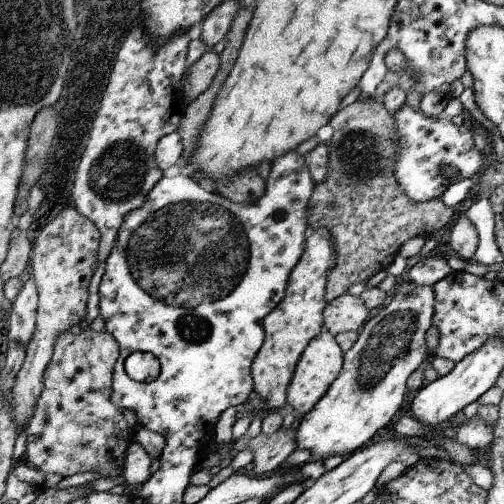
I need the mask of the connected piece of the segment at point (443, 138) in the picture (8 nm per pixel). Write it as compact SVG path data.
M406 104L394 115L397 139L397 158L394 172L399 187L416 202L441 197L452 184L442 175L442 166L453 166L464 178L474 178L483 164L482 153L474 145L470 124L459 127L452 121L426 116L420 109L413 110Z

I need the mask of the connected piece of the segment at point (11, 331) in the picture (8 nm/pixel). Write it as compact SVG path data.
M32 276L24 277L23 287L18 296L11 303L11 312L8 314L7 335L12 342L20 346L27 346L32 340L37 323L38 291Z

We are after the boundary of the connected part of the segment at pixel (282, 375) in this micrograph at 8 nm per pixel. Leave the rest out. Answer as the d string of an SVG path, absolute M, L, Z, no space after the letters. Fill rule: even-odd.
M329 230L308 231L304 254L292 269L284 298L276 308L263 318L265 339L251 364L253 393L261 397L266 408L276 410L287 404L287 388L292 380L298 361L312 339L322 330L323 310L327 305L325 288L329 272L338 260L338 250Z

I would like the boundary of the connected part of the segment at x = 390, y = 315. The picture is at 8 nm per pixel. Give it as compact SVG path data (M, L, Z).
M404 280L397 286L392 301L377 309L376 315L368 319L359 330L354 346L343 353L343 365L326 394L307 412L296 429L296 448L312 452L311 460L324 460L333 455L349 456L382 428L390 424L406 398L408 377L432 352L426 344L427 330L432 326L435 294L433 286L418 286Z

